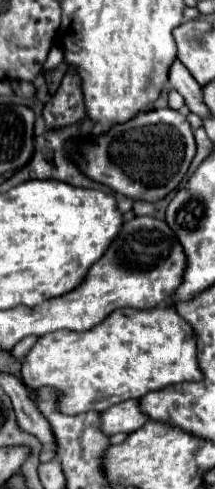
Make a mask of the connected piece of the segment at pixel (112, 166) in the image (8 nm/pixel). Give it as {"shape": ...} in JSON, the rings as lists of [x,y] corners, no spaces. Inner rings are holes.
{"shape":[[[152,109],[142,111],[134,119],[130,119],[124,125],[114,125],[108,133],[98,135],[96,143],[84,143],[80,145],[78,153],[72,153],[80,169],[94,181],[110,187],[112,191],[126,195],[130,199],[142,199],[142,201],[160,201],[170,191],[174,191],[180,181],[184,179],[192,157],[196,153],[196,141],[192,135],[192,129],[186,121],[186,117],[180,111],[174,109]]]}

